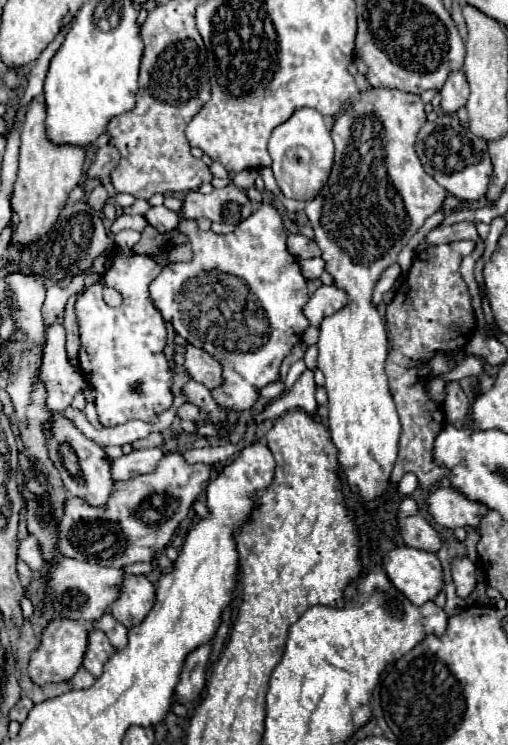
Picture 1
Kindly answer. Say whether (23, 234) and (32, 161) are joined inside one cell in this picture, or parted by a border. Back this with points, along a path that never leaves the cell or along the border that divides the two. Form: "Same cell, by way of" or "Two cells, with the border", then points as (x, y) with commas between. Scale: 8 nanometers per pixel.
Same cell, by way of (26, 234), (42, 199)

